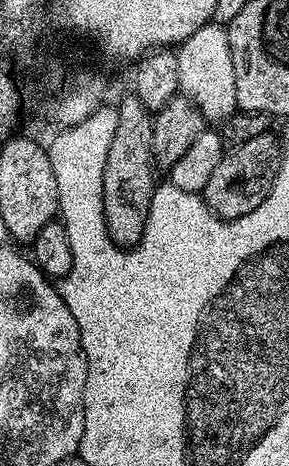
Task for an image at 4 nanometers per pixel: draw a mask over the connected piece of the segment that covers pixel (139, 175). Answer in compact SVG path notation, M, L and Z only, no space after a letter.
M127 95L122 102L117 102L116 108L116 131L112 135L112 144L108 146L108 159L104 159L104 219L113 241L138 243L142 240L148 207L156 188L152 151L154 119L151 110L146 109L144 103L133 95Z

